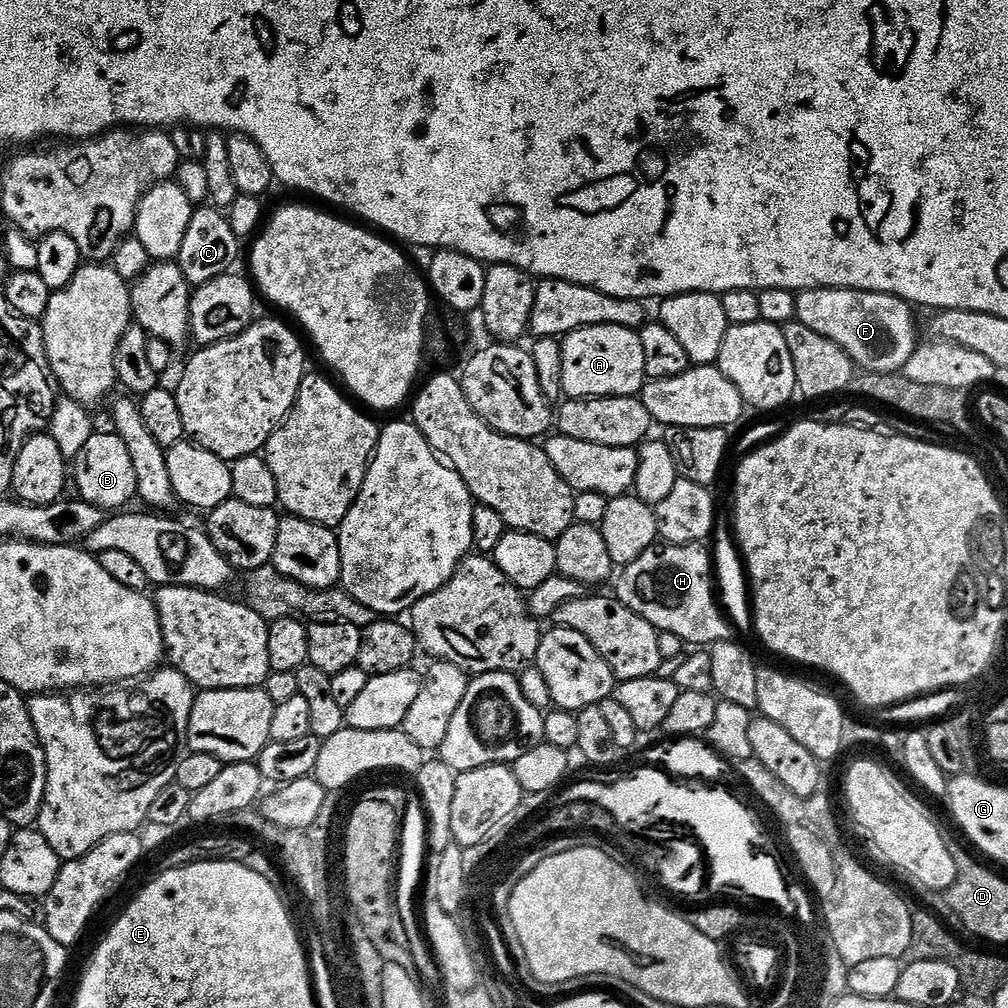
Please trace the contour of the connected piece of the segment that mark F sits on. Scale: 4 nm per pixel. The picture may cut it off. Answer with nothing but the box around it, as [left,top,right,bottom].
[796,288,918,374]

